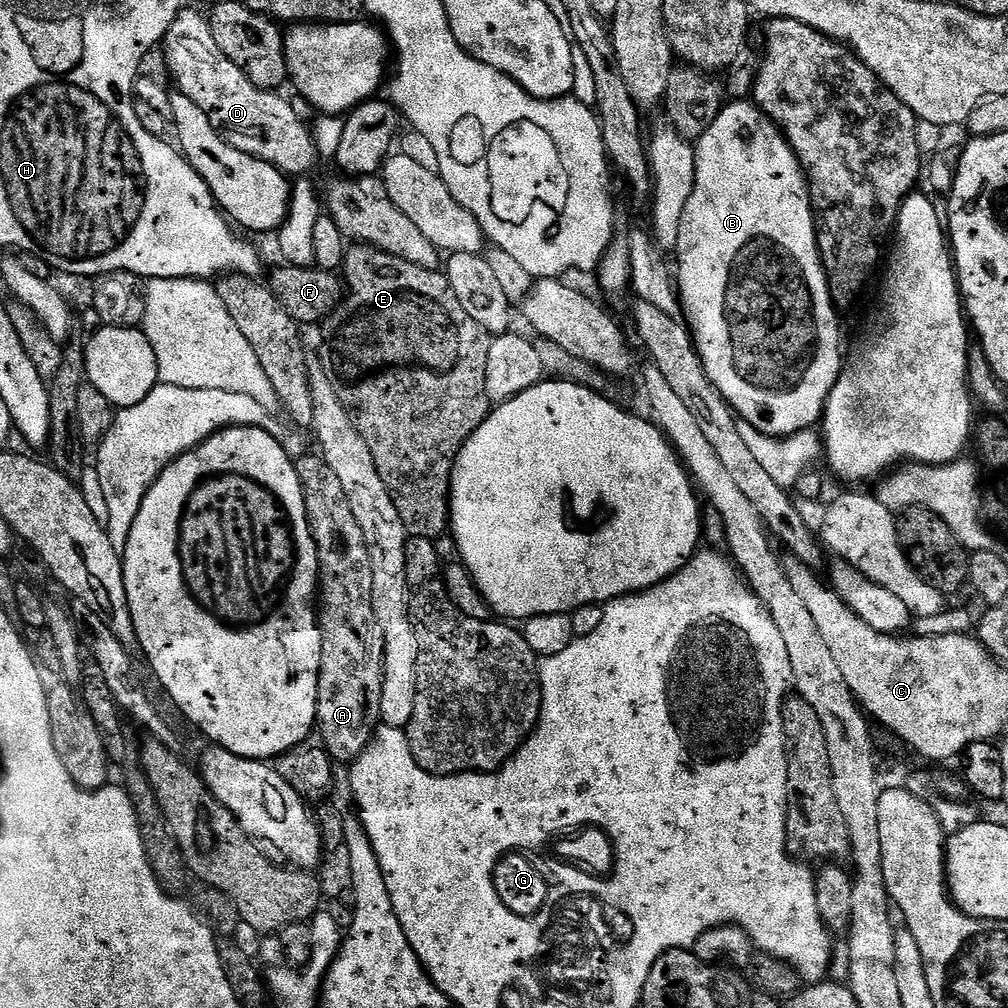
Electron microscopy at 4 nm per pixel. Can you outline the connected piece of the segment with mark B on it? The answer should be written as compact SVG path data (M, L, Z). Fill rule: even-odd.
M747 99L725 103L718 118L714 118L714 126L710 126L710 130L706 130L706 134L695 141L694 147L694 190L686 202L686 210L682 210L682 222L678 226L678 246L674 253L674 279L680 294L682 316L692 334L692 343L696 346L696 353L700 356L710 382L743 423L754 426L754 430L767 436L793 436L796 432L807 432L815 425L812 424L815 420L817 423L823 417L828 395L835 386L836 379L840 377L842 367L840 320L836 317L838 309L832 302L828 275L824 273L820 247L816 244L816 217L812 214L812 199L808 196L808 178L779 128L755 103Z

